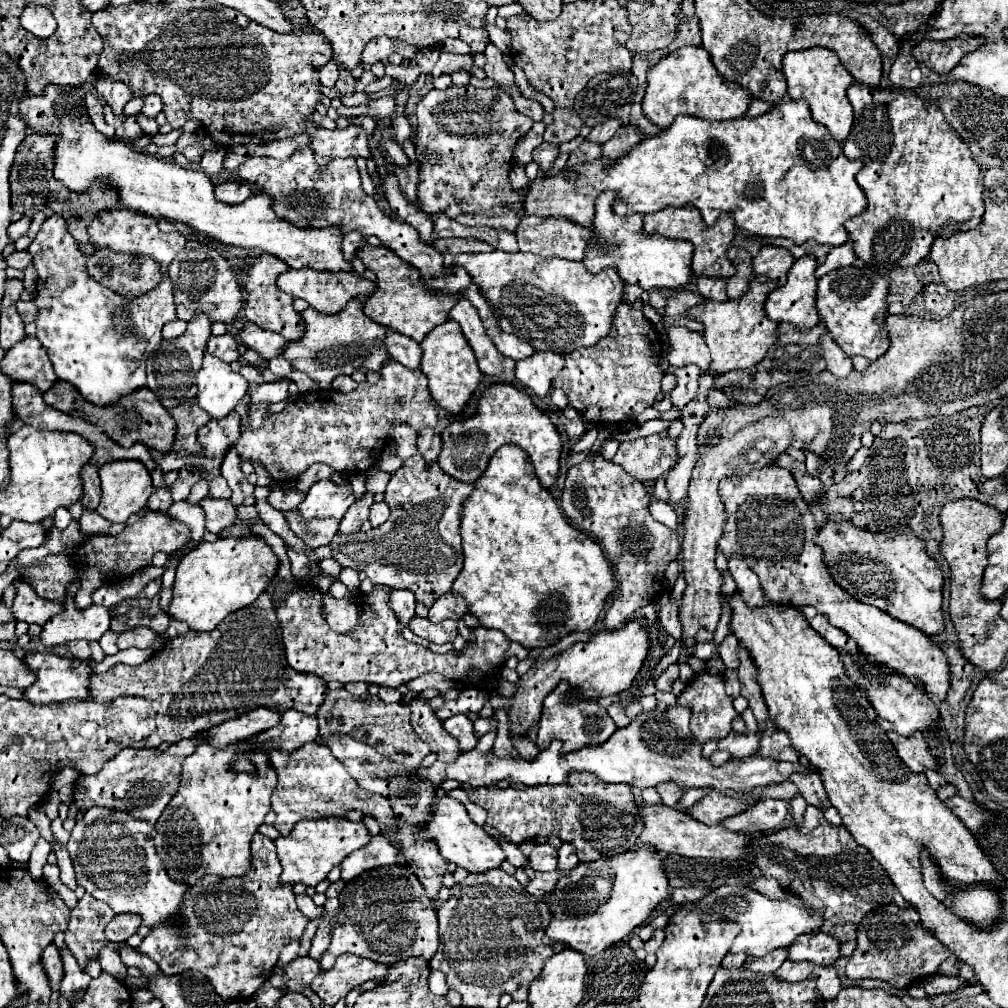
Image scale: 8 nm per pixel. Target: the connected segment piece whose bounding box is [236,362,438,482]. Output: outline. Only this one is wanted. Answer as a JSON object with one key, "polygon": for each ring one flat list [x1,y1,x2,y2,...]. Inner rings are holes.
{"polygon":[[388,362,374,386,362,382,350,394,338,390,308,392,278,414,268,414,266,402,252,406,260,408,250,408,248,424,236,444,236,452,240,458,258,460,276,482,296,480,314,462,324,462,340,472,364,472,378,464,392,428,408,424,414,430,422,430,428,426,434,428,438,422,426,376,398,362]]}

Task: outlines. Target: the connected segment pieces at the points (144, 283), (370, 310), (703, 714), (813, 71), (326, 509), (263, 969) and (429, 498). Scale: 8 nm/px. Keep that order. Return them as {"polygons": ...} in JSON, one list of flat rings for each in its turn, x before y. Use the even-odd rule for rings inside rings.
{"polygons":[[[108,248,100,250,102,256,108,256,114,262,114,276,106,276,98,266,88,272,88,276,102,282,112,292,124,296,126,300,134,300,152,288,156,288,162,280,160,264,150,256,126,256,112,254]],[[366,246,358,252,358,258,368,270,376,274,376,292,364,304,364,314,370,316,376,324,414,338,420,344,430,330,448,320,450,310,458,302,458,296,444,292,432,294,428,288,424,288,420,272,416,272,416,268,412,268,410,264,404,264,404,260,400,260,400,256,396,256,390,248]],[[702,672,700,678,688,682,688,688,684,688,684,692,678,696,678,704,692,706,690,728,692,728,694,740,700,744,728,736,728,732,732,732,730,724,738,716,738,712,732,706,732,698,724,692,724,678,722,676,710,676,708,672]],[[814,46,800,52,788,52,782,58,782,70,788,84,788,98,806,100,814,120,824,124,836,138,836,142,842,142,852,128,852,106,846,96,846,88,854,82,854,78,842,66,840,58,828,48]],[[318,480,306,500,298,506,304,518,318,518,318,516,336,516,340,520,346,510,354,504,356,496,348,486,338,486,330,480]],[[256,832,252,836,252,870,244,876,204,876,194,886,184,892,182,914,178,920,168,920,156,926,140,944,140,952,152,958,162,974,182,974,184,970,198,970,212,982,218,996,246,1000,270,978,272,968,276,966,278,954,290,942,300,942,308,918,298,910,296,896,288,884,280,882,282,866,276,856,276,846,270,838]],[[418,452,412,458,404,462,400,470,392,474,392,480,386,488,386,504,390,506,390,518,370,532,358,532,358,534,340,534,330,542,332,558,344,566,354,568,358,572,364,572,374,584,386,584,390,588,402,588,410,590,416,596,416,602,430,608,440,596,448,594,452,590,454,580,458,578,464,562,462,554,462,536,460,536,460,510,462,504,472,494,474,484,464,484,458,480,452,480,448,474,442,472,438,462,428,462]]]}

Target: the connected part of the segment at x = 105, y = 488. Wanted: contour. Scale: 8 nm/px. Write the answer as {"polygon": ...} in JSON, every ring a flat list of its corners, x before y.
{"polygon":[[116,460,112,464,100,466,100,480,102,480,102,500,100,508,96,510,108,522,126,522,128,516,138,514,148,506,148,498,152,494,152,478,148,470,138,460]]}

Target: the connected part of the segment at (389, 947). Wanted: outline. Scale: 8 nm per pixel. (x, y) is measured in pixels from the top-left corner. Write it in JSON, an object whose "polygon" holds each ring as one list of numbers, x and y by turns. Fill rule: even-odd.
{"polygon":[[400,868,396,876,380,876,376,872,366,872,356,880,350,880,338,896,340,910,336,916,332,944,320,958,320,968,330,970,336,958,344,952,364,956,382,964,396,964,410,956,424,956,424,960,432,960,438,950,438,918,424,894,424,888,412,872],[376,894,412,894,414,900,404,902,386,902,374,898]]}

